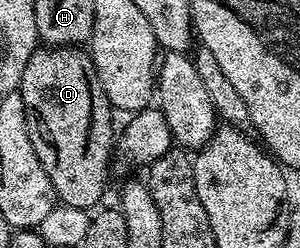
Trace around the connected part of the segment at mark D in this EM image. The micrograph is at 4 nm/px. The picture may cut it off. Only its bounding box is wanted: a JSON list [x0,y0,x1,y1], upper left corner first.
[17,47,117,210]

